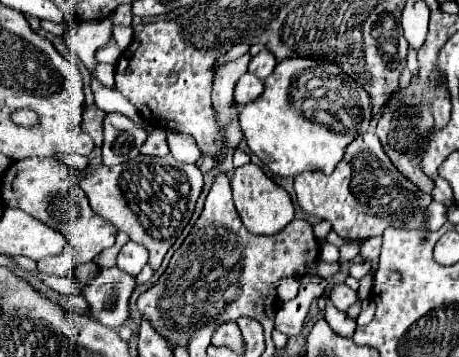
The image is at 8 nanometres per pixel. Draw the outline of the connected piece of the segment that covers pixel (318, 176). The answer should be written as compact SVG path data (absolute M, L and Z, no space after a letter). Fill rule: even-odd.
M373 130L359 134L347 148L331 176L323 172L301 172L295 176L299 206L321 220L329 220L333 230L347 240L381 236L387 226L423 230L423 212L431 204L431 194L423 194L387 158ZM355 160L355 170L353 170ZM375 186L375 188L365 188Z

